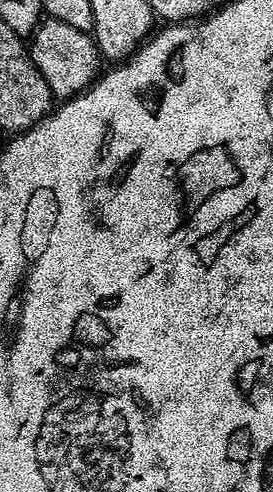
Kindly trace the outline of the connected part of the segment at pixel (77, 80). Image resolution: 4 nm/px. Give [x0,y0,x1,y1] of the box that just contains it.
[29,16,101,101]

